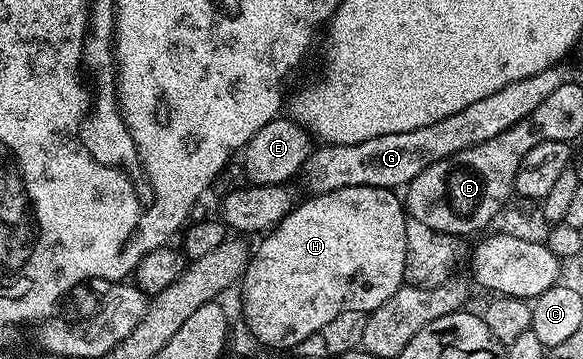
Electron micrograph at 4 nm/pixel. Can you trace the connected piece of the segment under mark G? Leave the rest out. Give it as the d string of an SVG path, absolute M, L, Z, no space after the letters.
M559 67L542 69L537 75L517 79L517 83L501 87L501 91L493 91L493 95L485 95L485 99L469 103L469 107L457 111L457 115L449 115L449 119L437 119L437 123L429 123L429 127L417 127L417 131L377 135L377 139L365 139L365 143L352 145L320 144L307 157L306 192L314 195L337 191L341 187L381 187L394 190L406 187L413 179L417 179L417 175L421 175L421 171L425 171L425 167L441 159L449 159L449 155L457 155L457 151L477 147L477 143L485 143L485 139L493 139L493 135L509 131L513 123L521 123L529 111L537 111L537 107L541 107L541 103L545 103L545 99L549 99L549 95L553 95L553 91L565 83L561 70Z

